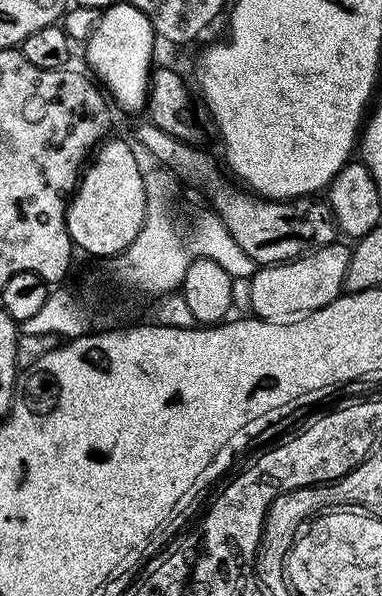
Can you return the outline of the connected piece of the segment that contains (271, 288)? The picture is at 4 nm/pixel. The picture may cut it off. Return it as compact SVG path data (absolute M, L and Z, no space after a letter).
M333 242L315 251L310 251L280 264L261 267L250 277L248 300L257 317L273 322L285 318L296 318L301 314L316 312L325 308L341 295L346 278L346 266L350 262L350 248L347 243Z

